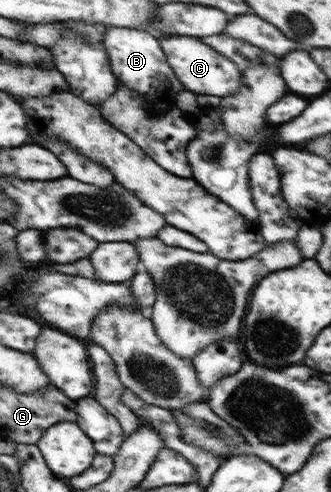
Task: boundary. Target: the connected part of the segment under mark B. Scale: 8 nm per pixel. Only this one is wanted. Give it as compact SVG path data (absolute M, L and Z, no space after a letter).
M108 26L102 44L106 48L117 85L124 84L124 87L134 90L136 96L142 100L146 112L150 112L152 116L154 114L159 116L162 112L176 107L176 96L180 90L184 90L184 87L174 75L174 71L170 69L166 54L160 49L159 37L152 37L150 32L138 28Z

